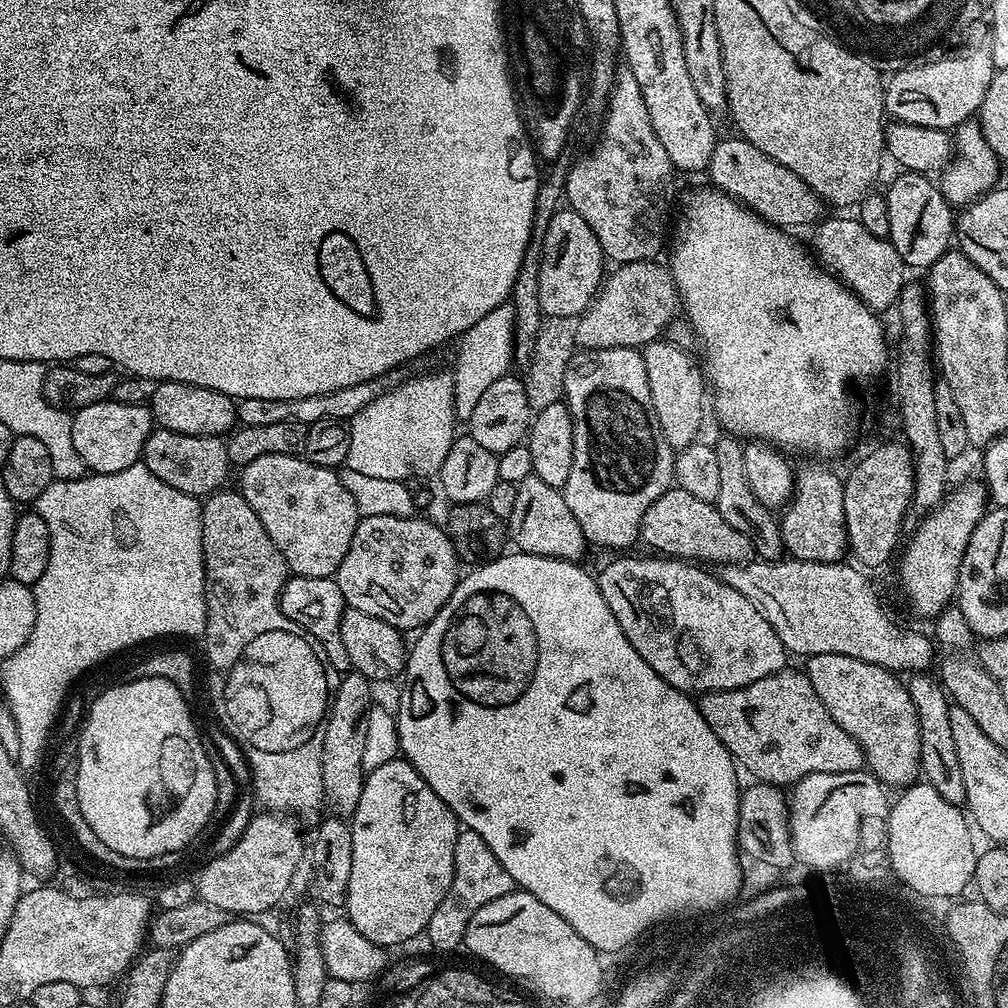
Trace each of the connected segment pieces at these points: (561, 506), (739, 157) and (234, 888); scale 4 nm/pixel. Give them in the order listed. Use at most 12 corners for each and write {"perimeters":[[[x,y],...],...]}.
{"perimeters":[[[516,485],[506,532],[531,556],[580,562],[590,548],[563,491]],[[717,139],[711,187],[777,228],[825,219],[794,170],[758,146]],[[264,810],[195,877],[196,895],[252,918],[284,895],[306,840]]]}

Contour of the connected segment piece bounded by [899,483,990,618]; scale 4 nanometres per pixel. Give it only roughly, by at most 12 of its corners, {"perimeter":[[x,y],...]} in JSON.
{"perimeter":[[953,487],[903,545],[908,608],[935,618],[990,504],[987,487]]}

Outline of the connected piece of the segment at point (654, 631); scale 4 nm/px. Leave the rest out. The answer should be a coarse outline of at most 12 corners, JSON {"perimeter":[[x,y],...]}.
{"perimeter":[[620,554],[598,583],[679,692],[785,671],[774,626],[687,560]]}

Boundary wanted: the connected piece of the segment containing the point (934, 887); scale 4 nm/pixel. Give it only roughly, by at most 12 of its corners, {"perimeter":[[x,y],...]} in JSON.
{"perimeter":[[926,782],[895,797],[895,870],[958,897],[976,875],[973,829]]}

